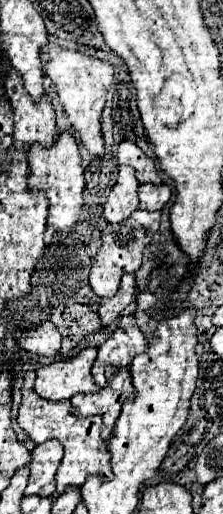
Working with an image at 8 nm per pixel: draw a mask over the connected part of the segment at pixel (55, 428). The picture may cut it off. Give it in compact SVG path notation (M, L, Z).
M34 372L24 374L24 384L22 384L22 402L18 408L18 424L26 430L32 442L36 445L46 442L46 440L58 440L64 446L64 460L62 468L56 474L58 480L58 494L66 492L66 488L80 488L82 482L88 476L100 476L100 478L110 478L110 452L108 444L102 440L100 430L102 430L102 418L100 416L88 416L80 418L70 412L70 400L62 402L50 402L40 398L34 392Z

